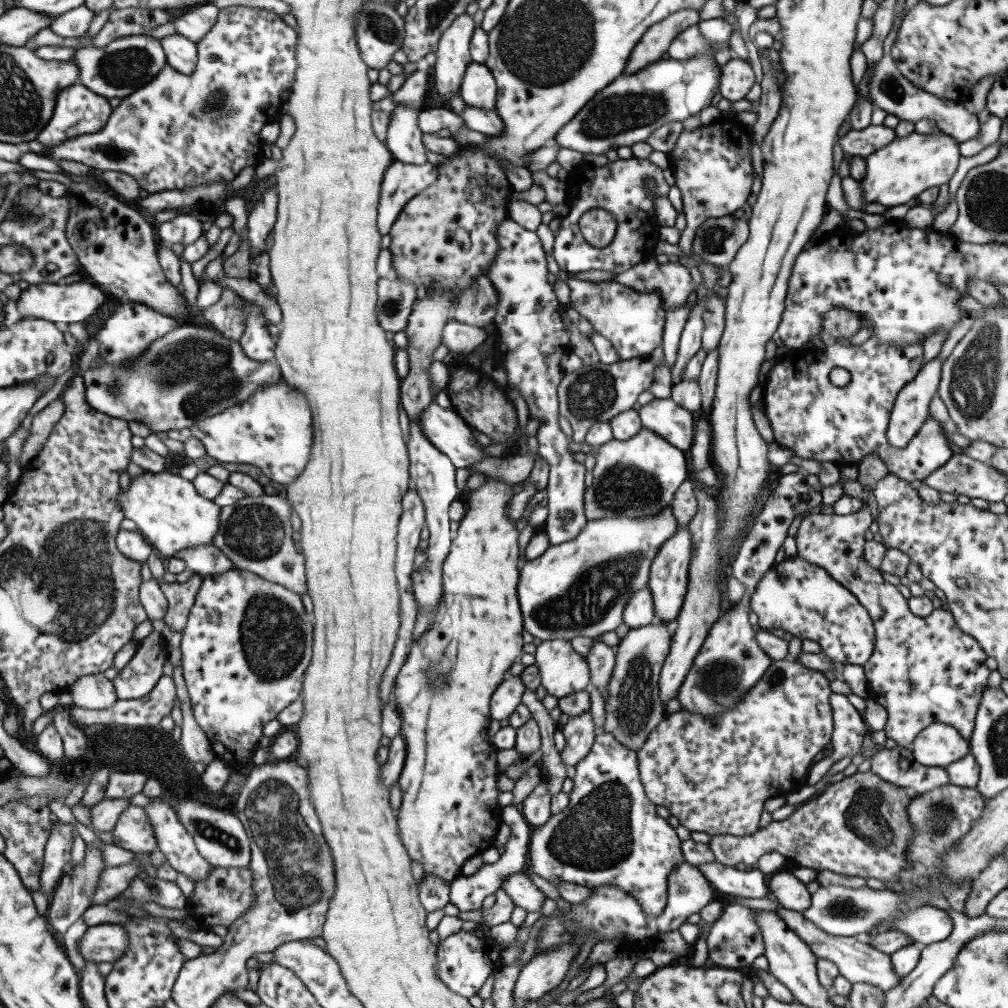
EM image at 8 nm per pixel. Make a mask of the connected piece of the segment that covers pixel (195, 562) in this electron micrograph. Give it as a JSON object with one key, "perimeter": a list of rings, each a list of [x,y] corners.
{"perimeter":[[[214,544],[185,548],[170,557],[184,560],[187,568],[199,575],[224,574],[235,568],[232,560]]]}

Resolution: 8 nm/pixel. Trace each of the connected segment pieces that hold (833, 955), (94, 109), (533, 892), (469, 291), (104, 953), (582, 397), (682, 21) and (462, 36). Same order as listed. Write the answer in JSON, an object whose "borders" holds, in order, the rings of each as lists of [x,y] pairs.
{"borders":[[[[780,905],[776,910],[777,915],[785,920],[790,930],[793,930],[810,947],[817,958],[831,960],[839,968],[839,974],[847,978],[852,984],[867,982],[881,988],[884,992],[893,989],[902,976],[893,971],[891,955],[876,950],[872,945],[858,937],[834,936],[820,930],[813,922],[805,919],[798,911],[788,910]]],[[[80,82],[64,88],[58,93],[57,103],[48,126],[44,126],[44,130],[38,134],[36,142],[38,144],[42,142],[42,146],[60,146],[62,142],[66,142],[70,138],[100,132],[106,126],[113,111],[108,101],[109,99],[92,92]]],[[[528,871],[509,874],[500,888],[506,890],[514,905],[520,906],[529,914],[541,914],[540,909],[547,897],[529,878]]],[[[483,276],[459,292],[451,318],[468,326],[486,326],[493,321],[499,298],[492,282]]],[[[104,923],[87,928],[79,949],[86,961],[116,962],[127,953],[130,941],[129,930],[122,925]]],[[[650,355],[630,360],[618,360],[612,364],[582,365],[577,371],[566,373],[557,388],[559,398],[559,415],[570,422],[572,440],[585,442],[585,434],[598,422],[609,422],[614,416],[634,408],[638,396],[649,390],[654,376],[654,363]]],[[[685,8],[669,14],[660,22],[651,26],[630,53],[623,74],[634,74],[650,63],[662,59],[662,54],[672,41],[686,28],[699,22],[700,10]]],[[[468,13],[461,14],[442,33],[434,66],[434,84],[441,100],[448,102],[459,90],[468,65],[473,62],[469,46],[474,32],[474,20]]]]}

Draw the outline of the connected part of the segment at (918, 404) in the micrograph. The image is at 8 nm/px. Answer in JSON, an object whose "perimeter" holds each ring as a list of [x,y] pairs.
{"perimeter":[[[936,355],[932,360],[929,360],[916,375],[914,380],[911,380],[904,388],[900,390],[893,404],[888,430],[888,442],[896,448],[904,448],[914,440],[915,434],[924,426],[924,422],[930,417],[928,405],[930,400],[937,394],[939,382],[941,379],[943,360]]]}

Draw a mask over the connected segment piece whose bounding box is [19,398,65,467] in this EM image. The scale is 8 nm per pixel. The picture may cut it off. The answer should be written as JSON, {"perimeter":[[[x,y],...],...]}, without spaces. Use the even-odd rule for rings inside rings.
{"perimeter":[[[60,398],[50,402],[41,409],[32,419],[30,425],[31,434],[23,444],[23,449],[19,457],[19,466],[23,467],[32,460],[42,450],[44,443],[50,436],[52,427],[58,424],[58,420],[64,416],[64,403]]]}

